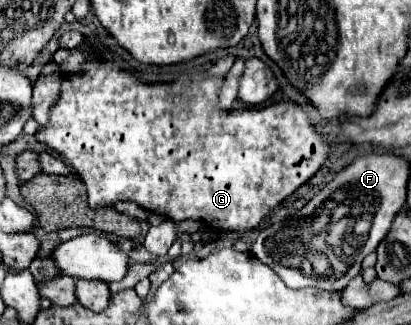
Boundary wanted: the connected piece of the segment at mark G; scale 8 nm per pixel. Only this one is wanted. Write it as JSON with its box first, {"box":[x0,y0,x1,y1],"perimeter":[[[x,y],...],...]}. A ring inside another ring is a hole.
{"box":[37,60,331,236],"perimeter":[[[95,60],[91,62],[91,66],[81,72],[81,74],[69,74],[63,78],[63,86],[61,86],[61,96],[57,100],[57,104],[51,108],[51,122],[47,128],[41,128],[41,132],[37,132],[37,140],[47,144],[51,150],[59,152],[65,162],[79,174],[79,178],[83,180],[83,184],[87,186],[87,194],[89,194],[89,206],[115,206],[119,200],[131,200],[137,202],[139,206],[143,206],[149,212],[155,212],[163,218],[175,220],[175,222],[183,222],[187,218],[193,220],[201,220],[205,224],[209,224],[211,228],[217,228],[221,232],[233,234],[233,236],[245,236],[249,232],[253,232],[259,222],[263,220],[265,214],[269,214],[275,206],[279,206],[281,200],[285,200],[289,194],[293,194],[299,186],[303,186],[319,168],[321,164],[329,158],[331,152],[331,142],[321,136],[307,120],[307,114],[291,104],[291,102],[279,102],[279,104],[271,104],[263,110],[243,110],[243,112],[225,112],[217,108],[217,90],[221,86],[223,78],[207,78],[203,74],[191,76],[189,80],[177,80],[175,84],[155,84],[155,86],[147,86],[141,84],[131,72],[123,72],[119,70],[113,62],[107,60]],[[213,118],[219,120],[219,124],[223,124],[221,128],[213,128]]]}

